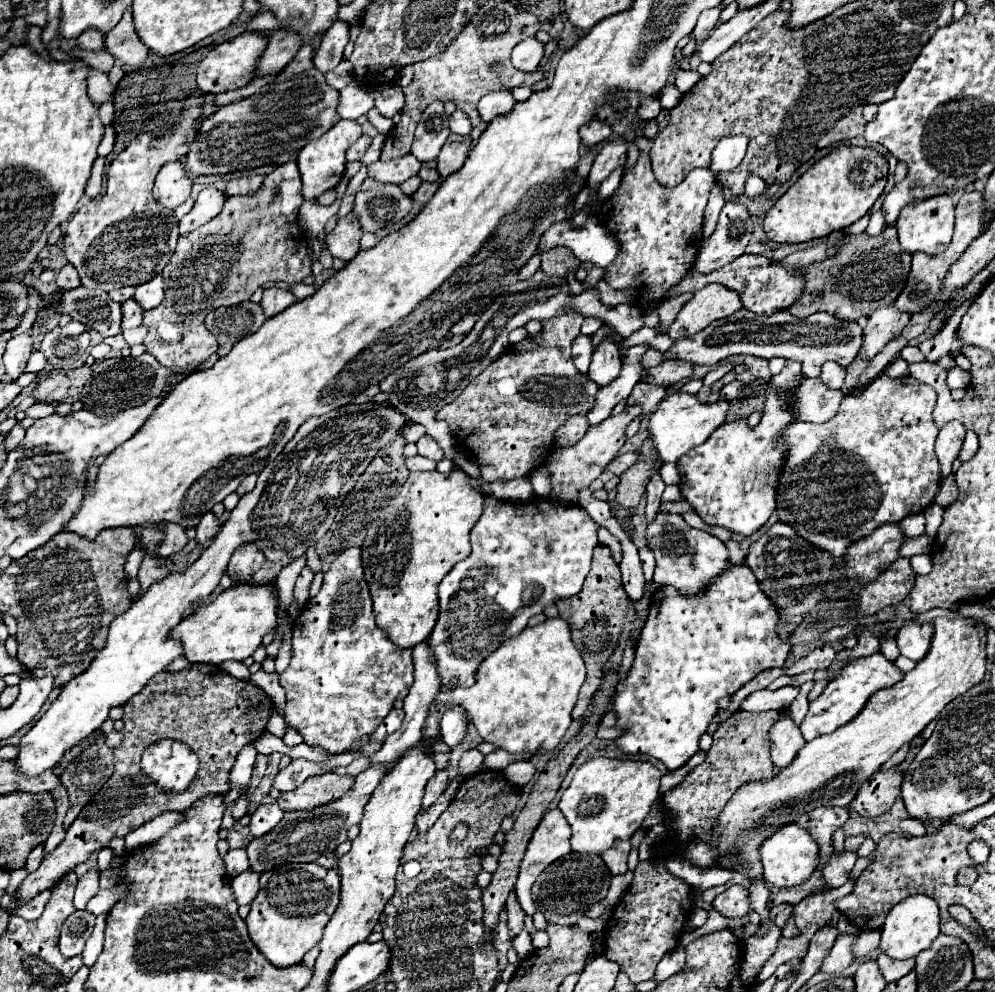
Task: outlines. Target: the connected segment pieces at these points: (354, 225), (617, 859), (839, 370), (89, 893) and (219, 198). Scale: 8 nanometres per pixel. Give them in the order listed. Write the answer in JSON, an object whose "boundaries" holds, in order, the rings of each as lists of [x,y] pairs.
{"boundaries":[[[[348,214],[340,218],[336,228],[326,236],[326,244],[334,258],[348,262],[358,254],[360,238],[362,238],[362,226],[356,216]]],[[[616,842],[608,852],[602,854],[602,860],[606,862],[608,870],[612,872],[612,876],[618,876],[618,874],[624,874],[628,868],[626,868],[626,860],[628,860],[628,852],[630,852],[630,842]]],[[[828,362],[828,364],[824,364],[822,374],[820,374],[822,382],[824,382],[828,388],[832,388],[832,390],[842,388],[844,376],[846,376],[846,370],[844,370],[840,364],[836,364],[836,362]]],[[[90,870],[86,872],[76,886],[76,894],[74,894],[74,906],[76,910],[84,910],[88,900],[98,892],[98,872]]],[[[208,186],[206,190],[202,190],[192,206],[192,210],[178,222],[178,232],[180,236],[190,234],[192,230],[200,228],[202,224],[206,224],[208,220],[212,220],[224,206],[224,194],[220,190],[216,190],[214,186]]]]}

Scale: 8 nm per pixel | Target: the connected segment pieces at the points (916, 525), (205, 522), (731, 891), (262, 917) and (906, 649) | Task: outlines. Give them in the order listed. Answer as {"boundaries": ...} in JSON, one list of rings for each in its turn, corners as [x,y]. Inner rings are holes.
{"boundaries":[[[[924,514],[906,516],[906,518],[900,522],[900,528],[902,528],[902,532],[904,532],[906,538],[914,538],[914,536],[924,534]]],[[[206,512],[202,518],[200,518],[200,524],[196,526],[196,542],[198,544],[206,544],[208,540],[212,540],[216,536],[220,528],[220,522],[218,518],[212,514],[212,512]]],[[[730,886],[726,892],[714,898],[712,908],[720,912],[726,918],[742,918],[744,914],[750,912],[750,902],[748,902],[748,890],[744,886]]],[[[282,864],[260,874],[260,892],[246,918],[254,946],[278,968],[302,962],[304,954],[320,942],[324,926],[332,918],[340,896],[340,876],[332,868],[316,864]]],[[[904,620],[902,628],[896,634],[900,654],[914,662],[924,658],[924,654],[930,648],[930,640],[932,640],[932,622],[918,624],[914,620]]]]}

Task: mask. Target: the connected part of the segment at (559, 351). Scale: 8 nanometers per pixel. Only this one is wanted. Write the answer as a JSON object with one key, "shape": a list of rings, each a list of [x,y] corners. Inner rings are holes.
{"shape":[[[568,312],[544,322],[540,334],[528,336],[524,342],[514,344],[478,378],[474,378],[452,404],[446,404],[440,410],[440,420],[448,422],[450,432],[458,438],[458,442],[472,450],[484,480],[512,480],[512,476],[526,476],[528,472],[536,470],[536,466],[542,466],[550,454],[558,426],[562,426],[574,414],[586,416],[588,410],[592,410],[598,384],[586,374],[580,374],[570,358],[572,332],[580,332],[582,320],[584,318],[580,314]]]}

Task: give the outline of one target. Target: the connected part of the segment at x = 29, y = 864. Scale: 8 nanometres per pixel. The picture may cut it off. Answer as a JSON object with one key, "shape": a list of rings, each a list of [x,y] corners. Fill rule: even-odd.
{"shape":[[[36,846],[36,848],[30,852],[28,860],[26,860],[26,868],[28,868],[30,872],[34,872],[34,870],[40,866],[42,858],[44,858],[44,846]]]}

